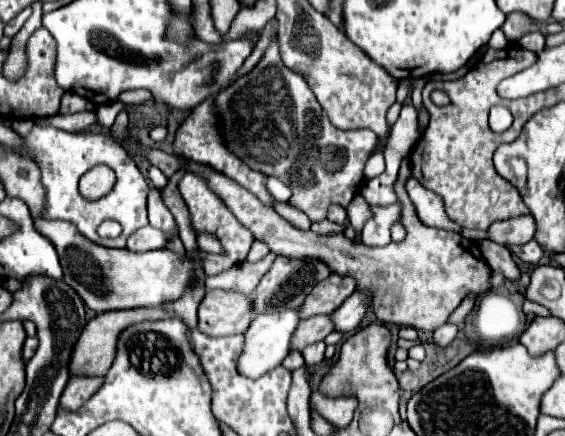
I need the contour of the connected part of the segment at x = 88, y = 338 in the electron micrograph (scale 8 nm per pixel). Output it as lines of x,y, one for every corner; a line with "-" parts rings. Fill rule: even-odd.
135,308
135,310
117,310
117,312
103,312
97,314
93,320
87,322
87,326
83,328
81,336
75,342
75,350
71,354
71,368
69,374
71,376
105,376
107,368
111,368
111,362
115,358
115,344
119,338
119,332
127,326
127,324
135,324
143,318
147,320
165,320
171,318
173,312
161,310
161,308

